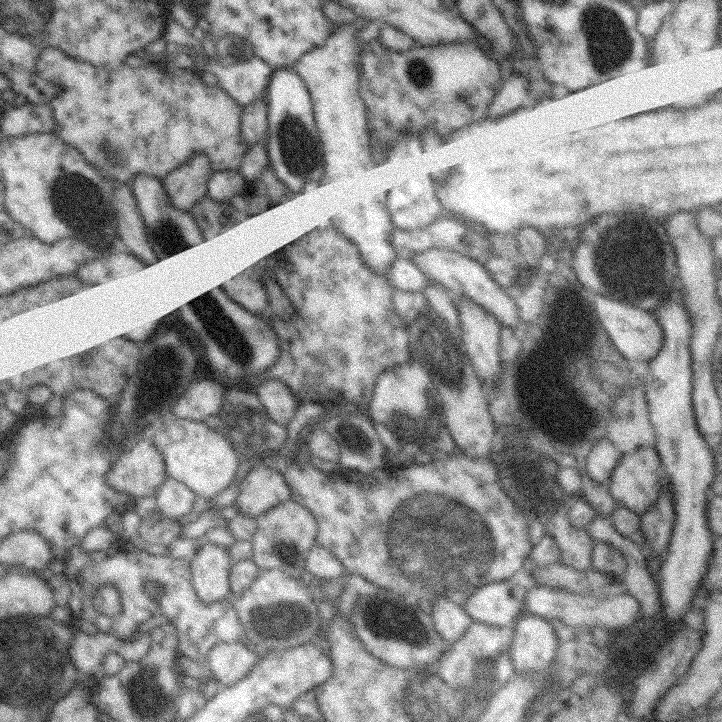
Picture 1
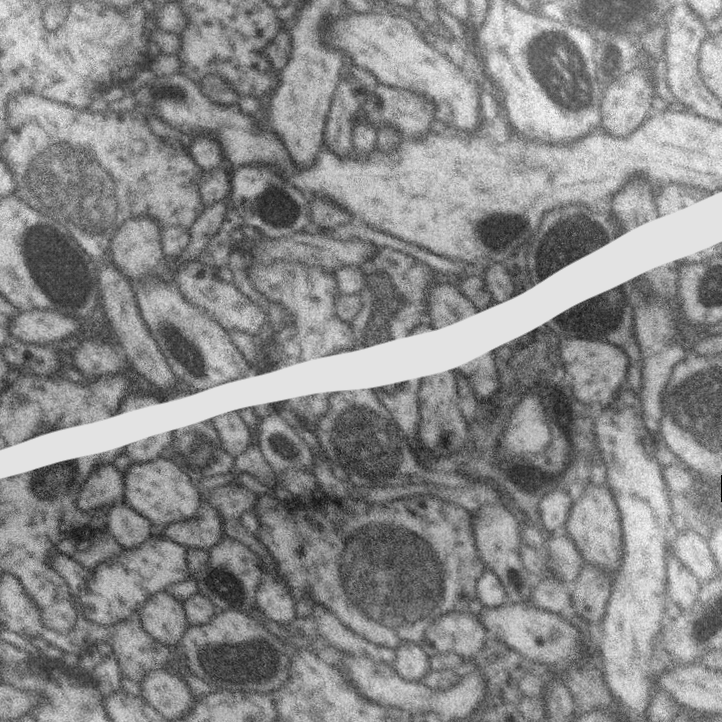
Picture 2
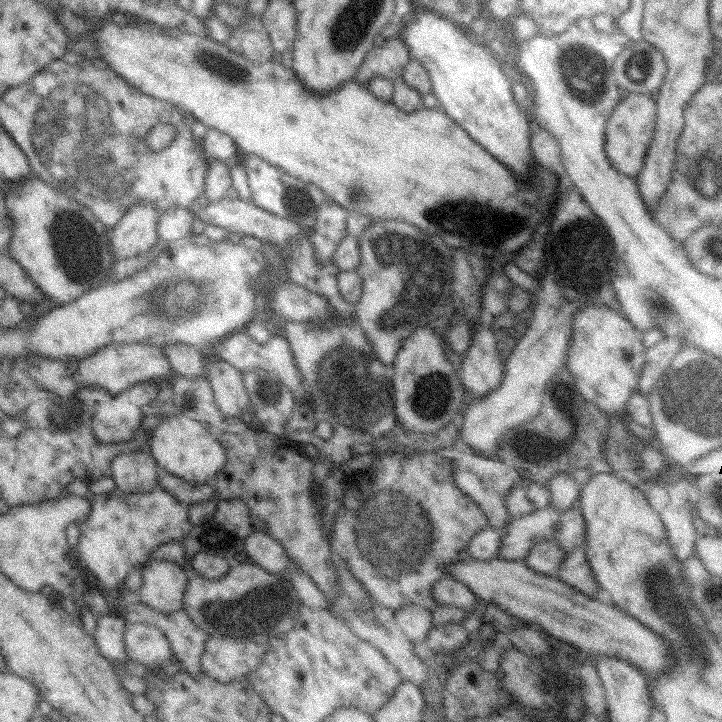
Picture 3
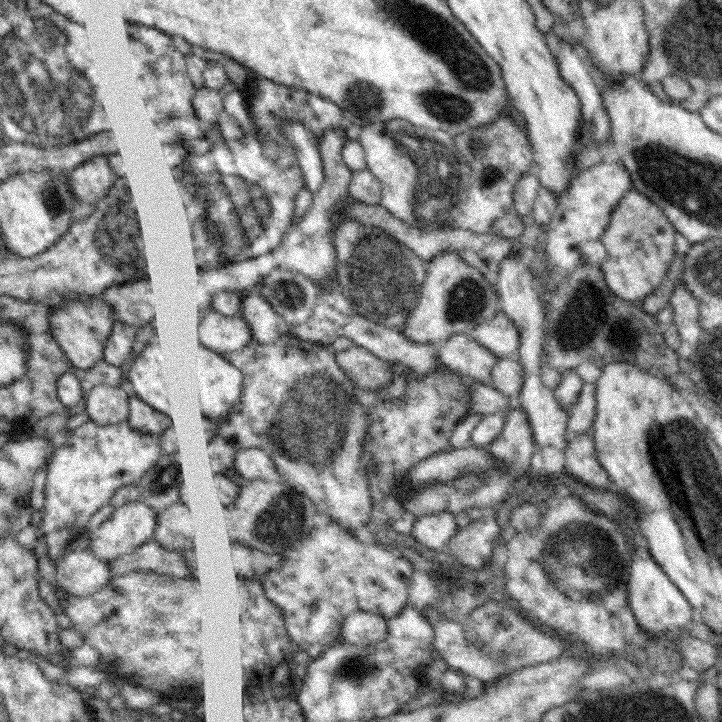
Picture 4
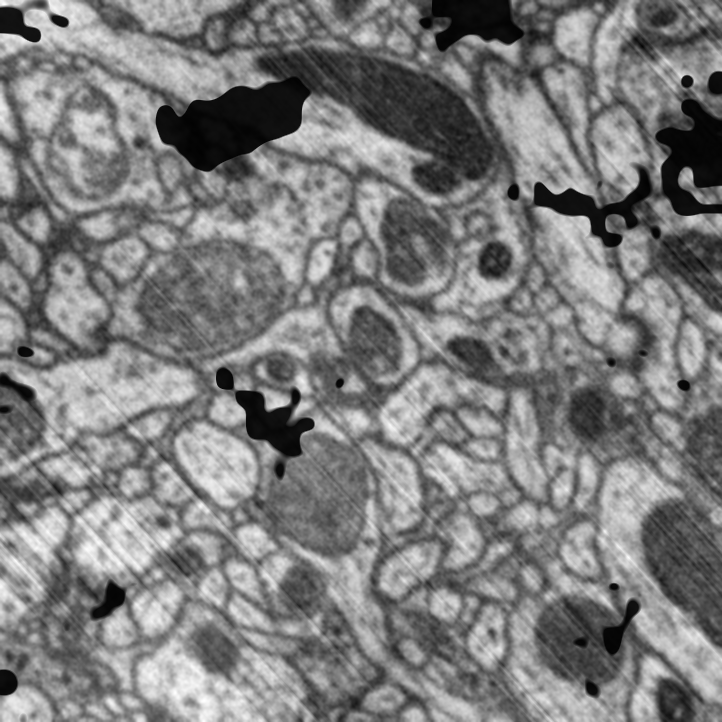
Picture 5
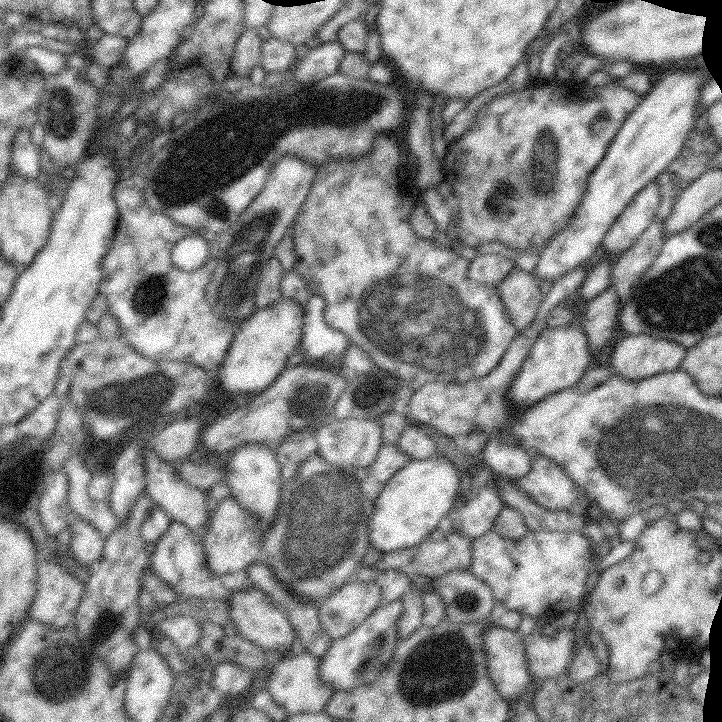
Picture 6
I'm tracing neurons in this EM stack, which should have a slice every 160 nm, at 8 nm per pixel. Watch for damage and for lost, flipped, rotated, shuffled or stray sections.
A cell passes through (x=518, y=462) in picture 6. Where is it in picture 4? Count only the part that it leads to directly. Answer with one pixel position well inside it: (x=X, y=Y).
(x=120, y=343)

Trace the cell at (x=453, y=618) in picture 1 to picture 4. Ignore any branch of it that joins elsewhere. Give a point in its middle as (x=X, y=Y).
(x=435, y=530)

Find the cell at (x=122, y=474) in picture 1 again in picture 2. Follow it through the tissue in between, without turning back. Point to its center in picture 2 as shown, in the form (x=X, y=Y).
(x=104, y=489)

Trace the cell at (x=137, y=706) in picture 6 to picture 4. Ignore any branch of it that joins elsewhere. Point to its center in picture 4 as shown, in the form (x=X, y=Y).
(x=473, y=545)

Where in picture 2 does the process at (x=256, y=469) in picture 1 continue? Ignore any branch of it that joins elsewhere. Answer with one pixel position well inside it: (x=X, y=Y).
(x=207, y=531)

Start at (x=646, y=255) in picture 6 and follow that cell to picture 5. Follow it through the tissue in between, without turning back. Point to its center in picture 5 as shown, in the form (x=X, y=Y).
(x=10, y=283)

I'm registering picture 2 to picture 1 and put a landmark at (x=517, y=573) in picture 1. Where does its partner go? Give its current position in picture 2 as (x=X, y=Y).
(x=469, y=608)

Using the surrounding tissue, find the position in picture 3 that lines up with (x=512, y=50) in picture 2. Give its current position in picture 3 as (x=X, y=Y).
(x=538, y=50)

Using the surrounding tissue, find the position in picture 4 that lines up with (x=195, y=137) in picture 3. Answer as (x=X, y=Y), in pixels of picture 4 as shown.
(x=192, y=61)

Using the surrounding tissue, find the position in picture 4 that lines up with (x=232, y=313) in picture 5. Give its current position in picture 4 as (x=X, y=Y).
(x=230, y=236)

